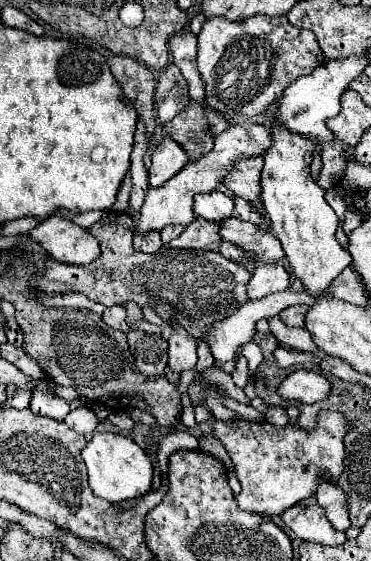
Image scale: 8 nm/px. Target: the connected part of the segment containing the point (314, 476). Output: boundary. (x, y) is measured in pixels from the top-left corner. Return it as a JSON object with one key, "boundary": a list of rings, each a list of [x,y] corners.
{"boundary":[[[321,411],[317,425],[307,433],[305,429],[275,427],[267,421],[215,421],[213,435],[225,445],[237,479],[241,483],[241,493],[235,497],[239,509],[259,515],[281,515],[287,507],[295,505],[299,499],[315,495],[317,483],[323,479],[321,473],[329,471],[333,477],[343,473],[343,437],[351,429],[345,415],[337,411]]]}

